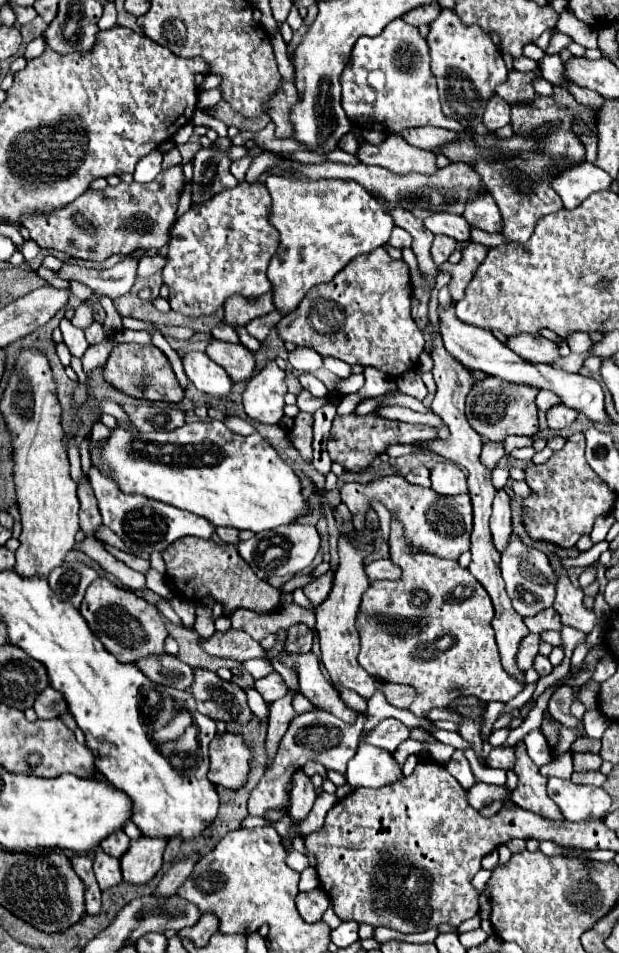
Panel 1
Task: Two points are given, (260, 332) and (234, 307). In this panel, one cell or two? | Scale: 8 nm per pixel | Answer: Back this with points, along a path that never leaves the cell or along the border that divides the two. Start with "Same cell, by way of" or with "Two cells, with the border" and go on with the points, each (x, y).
Two cells, with the border (245, 327), (251, 320), (254, 320), (259, 316), (264, 316), (265, 314), (270, 314), (275, 309)

